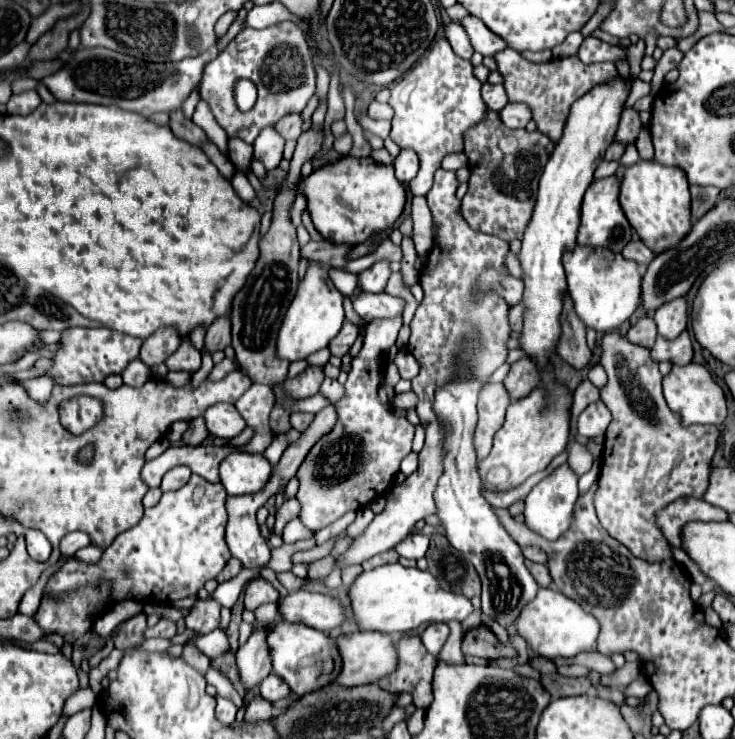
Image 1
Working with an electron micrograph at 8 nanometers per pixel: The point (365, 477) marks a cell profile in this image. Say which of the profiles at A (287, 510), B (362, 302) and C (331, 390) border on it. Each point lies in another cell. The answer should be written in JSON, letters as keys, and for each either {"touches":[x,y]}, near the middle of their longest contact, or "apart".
{"A":{"touches":[300,505]},"B":{"touches":[384,318]},"C":{"touches":[344,395]}}

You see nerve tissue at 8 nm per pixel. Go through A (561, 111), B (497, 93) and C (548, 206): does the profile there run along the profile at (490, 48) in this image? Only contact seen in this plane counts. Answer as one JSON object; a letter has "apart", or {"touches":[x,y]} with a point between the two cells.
{"A":{"touches":[500,50]},"B":"apart","C":"apart"}

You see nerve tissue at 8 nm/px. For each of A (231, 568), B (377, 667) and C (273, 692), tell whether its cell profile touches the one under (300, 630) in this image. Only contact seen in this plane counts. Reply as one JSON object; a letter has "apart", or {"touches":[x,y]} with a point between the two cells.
{"A":"apart","B":{"touches":[340,659]},"C":{"touches":[283,680]}}

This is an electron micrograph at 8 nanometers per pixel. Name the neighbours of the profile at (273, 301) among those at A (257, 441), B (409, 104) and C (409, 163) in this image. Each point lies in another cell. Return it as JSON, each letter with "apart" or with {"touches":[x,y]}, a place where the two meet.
{"A":{"touches":[263,383]},"B":"apart","C":"apart"}

